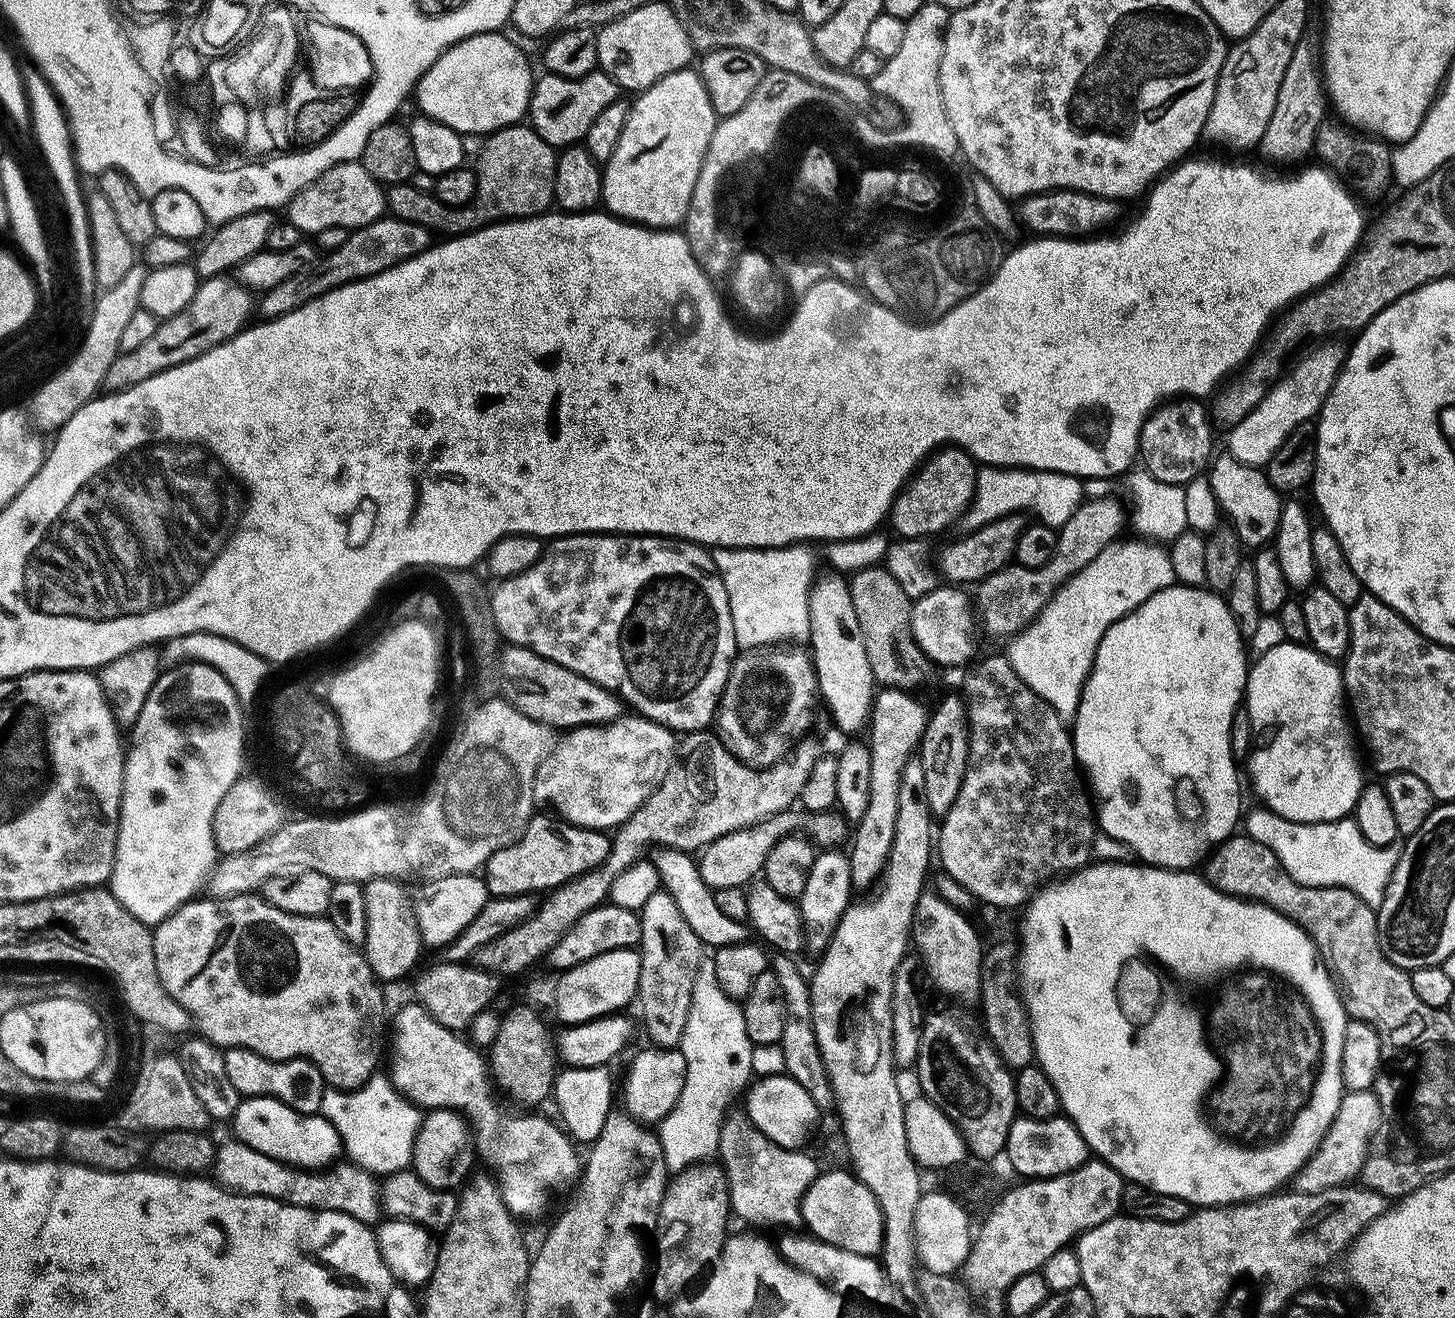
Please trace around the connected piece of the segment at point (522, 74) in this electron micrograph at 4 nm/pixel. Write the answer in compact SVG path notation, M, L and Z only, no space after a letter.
M491 32L490 34L482 34L475 36L469 40L464 40L461 44L456 44L450 51L446 52L442 58L438 58L438 62L434 62L434 66L429 72L421 78L420 83L416 85L414 93L414 104L421 108L423 115L427 119L438 122L442 126L446 126L450 130L460 133L465 138L471 136L480 136L479 138L487 138L493 132L501 132L504 128L514 128L521 123L520 119L528 116L528 107L532 105L532 89L534 87L534 75L532 76L532 64L528 61L528 56L515 44L512 40L507 40L507 35Z

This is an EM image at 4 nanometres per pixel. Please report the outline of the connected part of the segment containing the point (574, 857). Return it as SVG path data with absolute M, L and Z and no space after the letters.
M533 815L532 821L515 844L498 850L498 854L488 860L486 881L493 897L551 893L572 880L580 879L587 872L600 868L612 852L611 839L603 831L576 828L573 824L559 819L547 820L540 815Z

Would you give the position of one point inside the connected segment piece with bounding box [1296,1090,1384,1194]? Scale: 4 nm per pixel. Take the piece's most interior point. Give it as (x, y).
(1341, 1158)

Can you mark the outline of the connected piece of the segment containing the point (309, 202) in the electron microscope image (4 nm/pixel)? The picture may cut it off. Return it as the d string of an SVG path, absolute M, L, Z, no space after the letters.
M349 162L336 164L318 182L306 186L287 205L287 223L298 226L298 230L309 237L316 238L320 232L330 227L346 227L351 230L365 228L384 219L388 212L386 188L372 177L363 163Z

